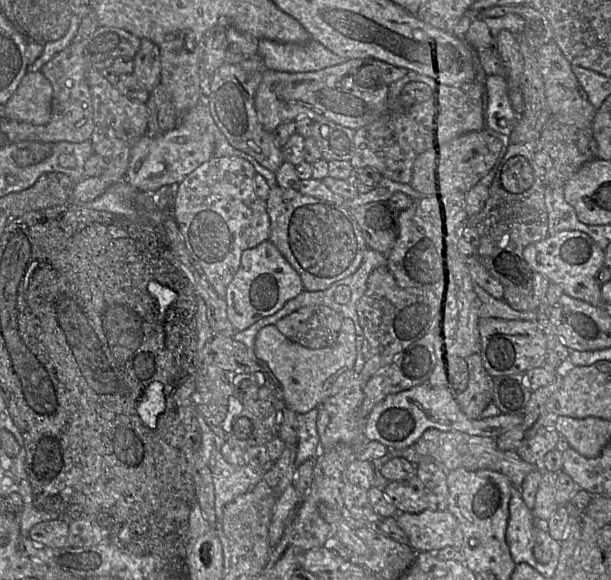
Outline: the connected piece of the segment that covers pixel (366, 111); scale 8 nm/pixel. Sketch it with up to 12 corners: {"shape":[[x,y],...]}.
{"shape":[[375,59],[313,72],[268,69],[255,95],[273,133],[306,116],[354,130],[386,112],[389,87],[355,75]]}

